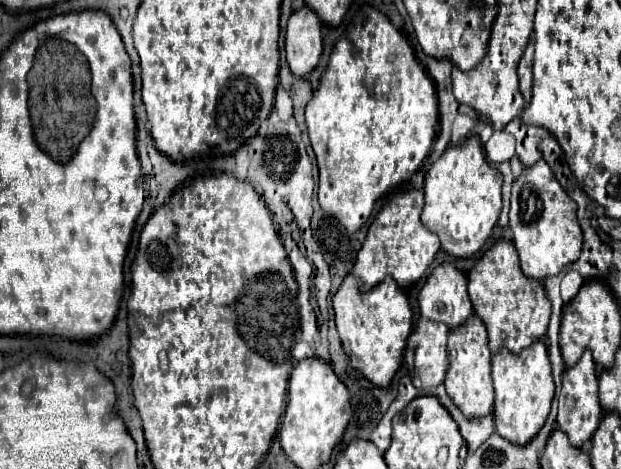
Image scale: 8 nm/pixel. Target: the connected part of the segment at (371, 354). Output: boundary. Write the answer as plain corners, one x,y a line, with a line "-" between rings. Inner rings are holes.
349,274
333,296
333,310
343,348
351,358
351,366
355,366
355,370
361,372
373,386
387,390
403,362
407,338
413,330
413,310
405,292
391,276
387,276
387,280
377,284
373,290
361,292
359,280

